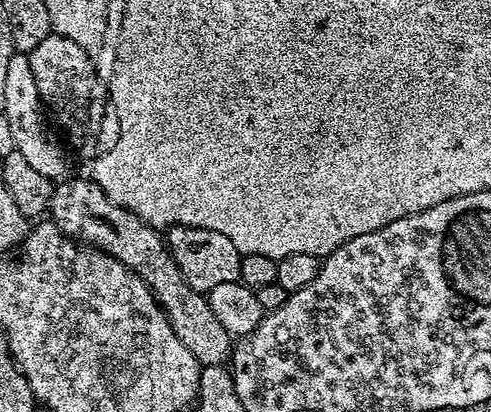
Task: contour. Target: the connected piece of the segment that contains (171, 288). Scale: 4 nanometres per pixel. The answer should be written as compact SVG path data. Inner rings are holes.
M90 179L66 180L61 180L53 188L48 204L48 213L53 223L67 237L109 253L118 259L118 263L137 273L148 284L157 303L164 308L174 335L178 335L178 339L190 351L190 355L198 359L201 367L224 365L232 356L234 338L226 331L226 327L222 327L222 323L218 323L218 319L214 319L214 311L210 311L207 296L194 291L194 287L182 279L182 271L178 271L165 238L152 226L138 219L138 215L118 207L118 203L104 194L103 186L95 185Z

